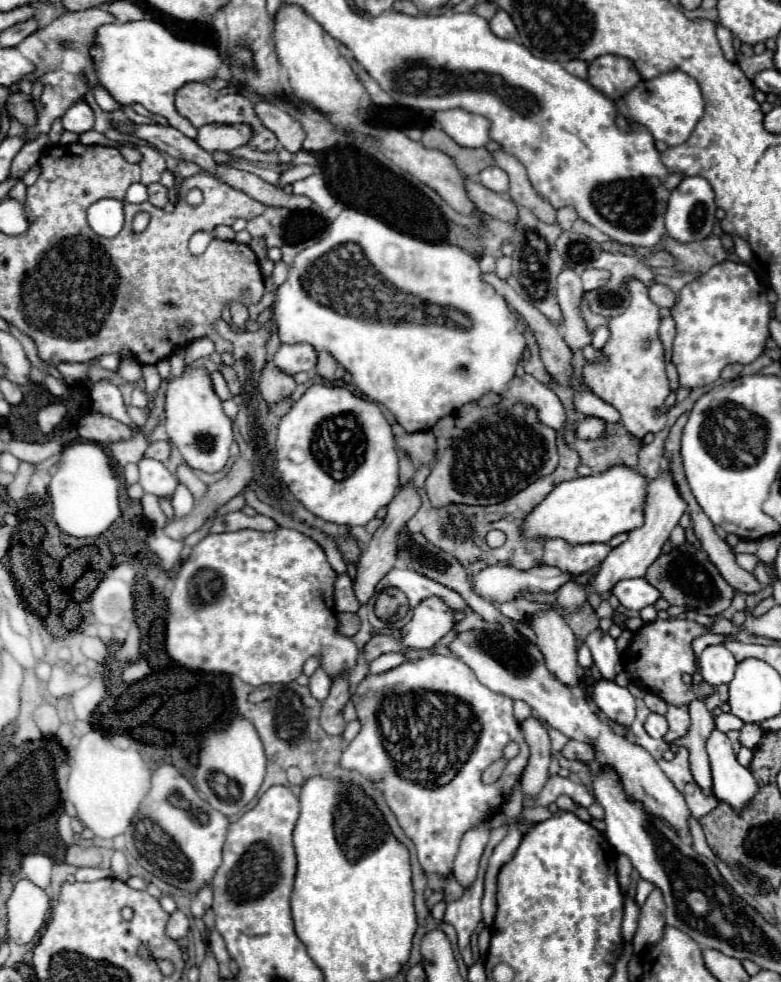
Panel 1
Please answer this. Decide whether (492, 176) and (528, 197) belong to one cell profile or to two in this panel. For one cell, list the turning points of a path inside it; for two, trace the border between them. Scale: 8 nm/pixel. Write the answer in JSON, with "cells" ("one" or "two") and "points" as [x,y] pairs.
{"cells":"two","points":[[494,164],[502,168],[502,170],[504,170],[504,172],[506,172],[506,174],[508,174],[509,176],[509,190],[507,194]]}

